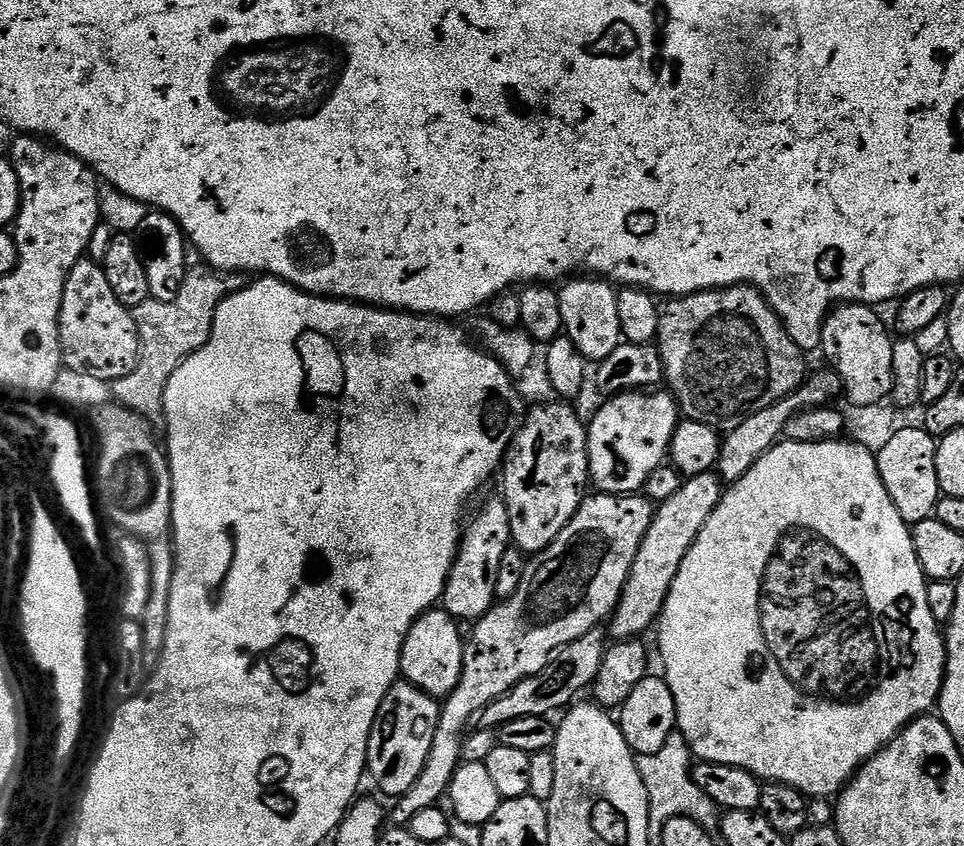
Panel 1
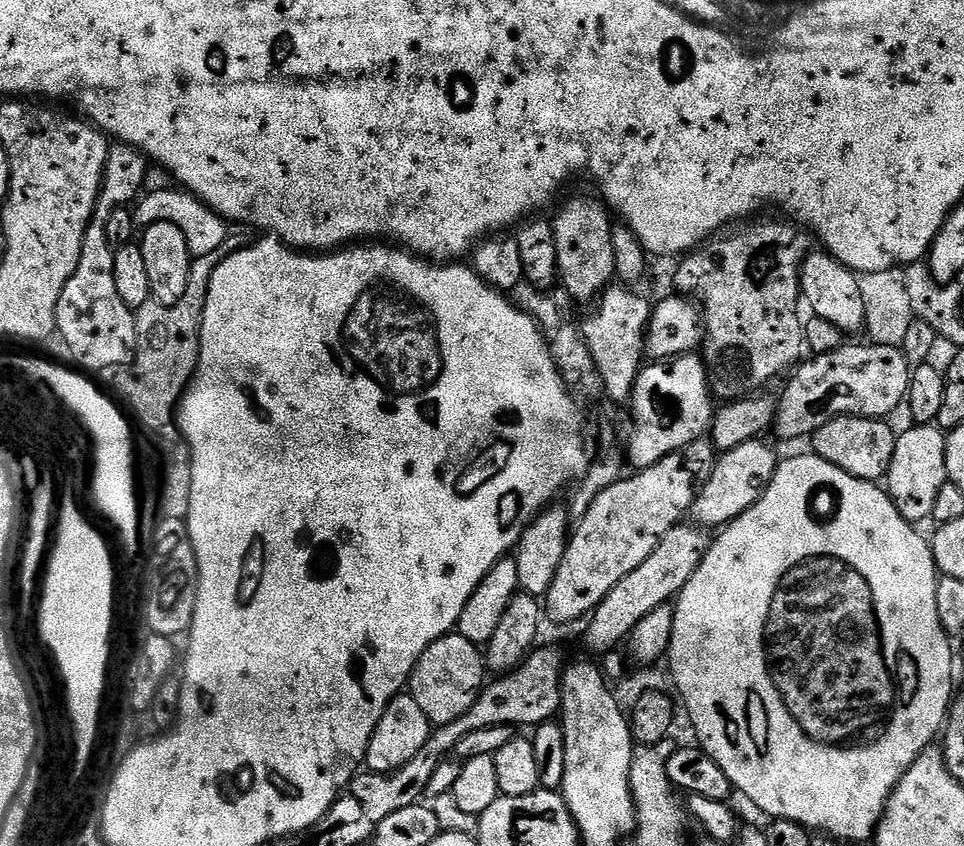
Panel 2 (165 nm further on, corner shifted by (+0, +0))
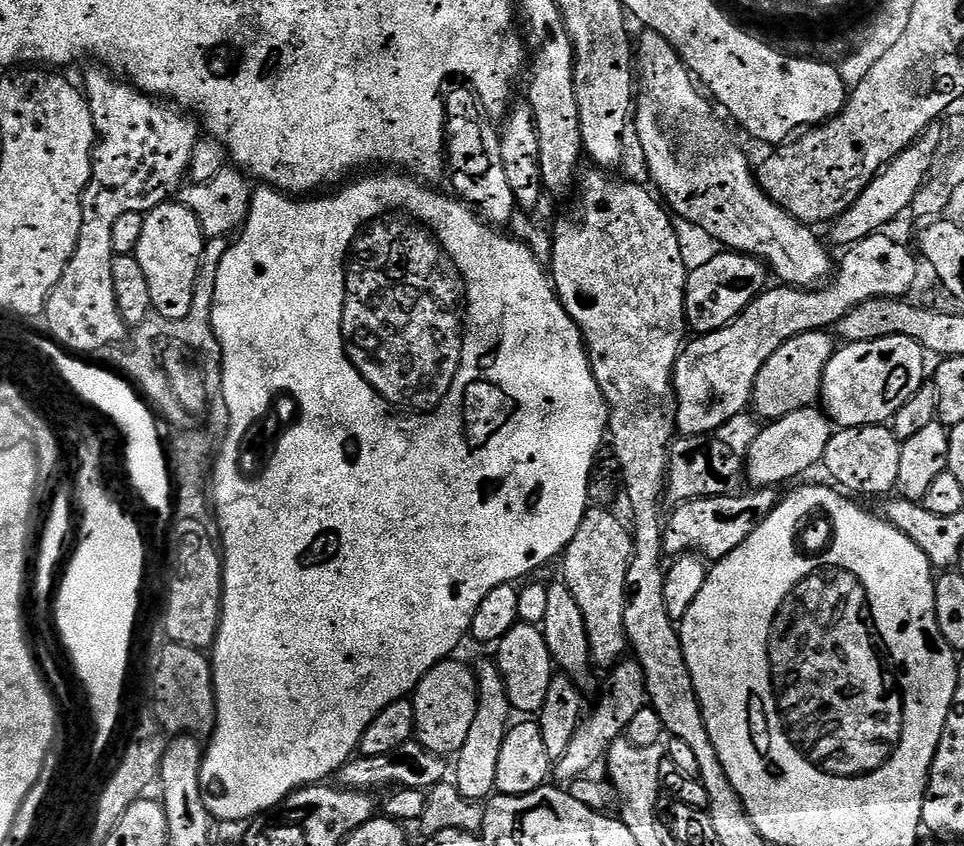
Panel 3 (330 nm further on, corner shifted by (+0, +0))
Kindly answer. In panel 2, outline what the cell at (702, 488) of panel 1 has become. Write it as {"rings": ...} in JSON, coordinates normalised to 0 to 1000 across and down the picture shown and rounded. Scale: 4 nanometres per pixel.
{"rings":[[[791,519],[770,522],[761,532],[750,535],[744,543],[741,556],[725,573],[722,592],[718,595],[716,610],[726,622],[750,622],[765,615],[771,605],[788,592],[801,563],[805,559],[807,538]]]}

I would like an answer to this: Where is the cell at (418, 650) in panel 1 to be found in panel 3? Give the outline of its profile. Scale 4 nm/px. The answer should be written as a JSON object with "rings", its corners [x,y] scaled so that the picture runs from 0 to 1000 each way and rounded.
{"rings":[[[473,778],[460,780],[438,801],[426,829],[432,840],[430,874],[442,882],[442,887],[462,896],[477,888],[483,877],[483,868],[488,868],[488,857],[492,855],[494,801],[495,796],[476,785]]]}

